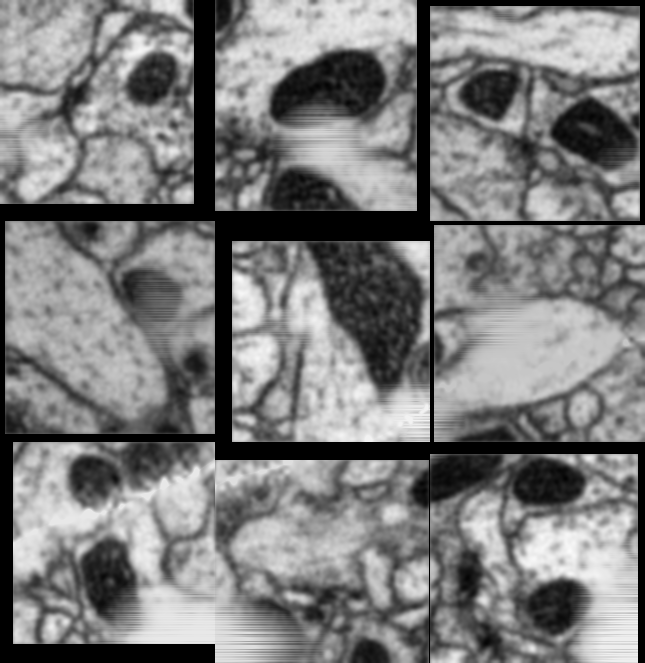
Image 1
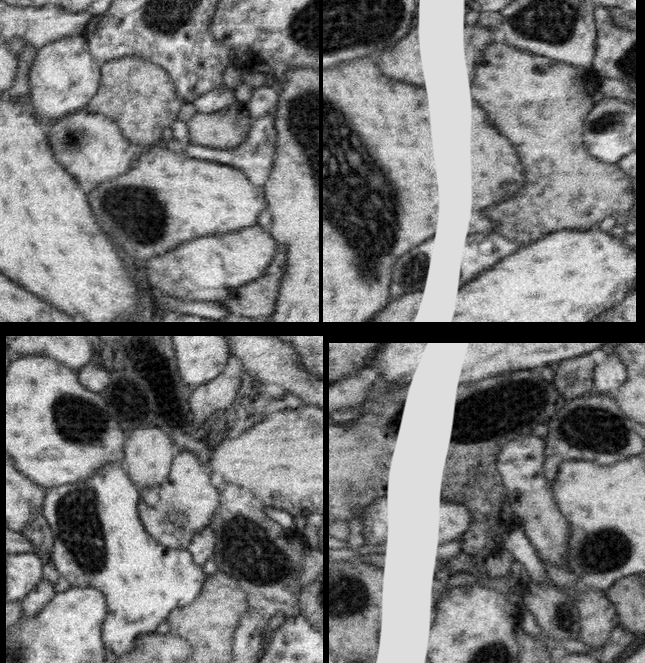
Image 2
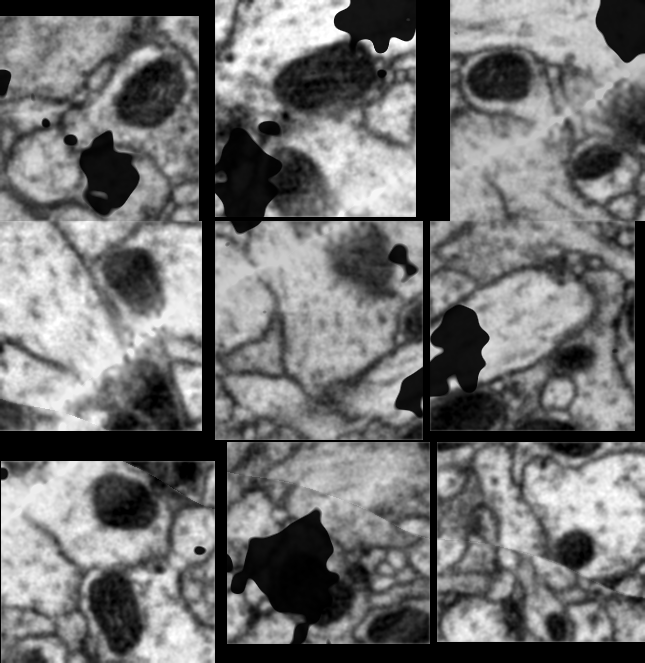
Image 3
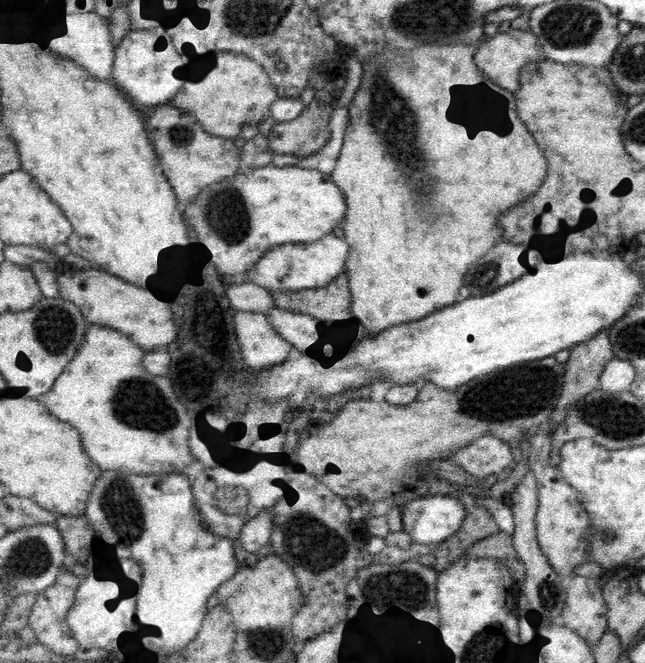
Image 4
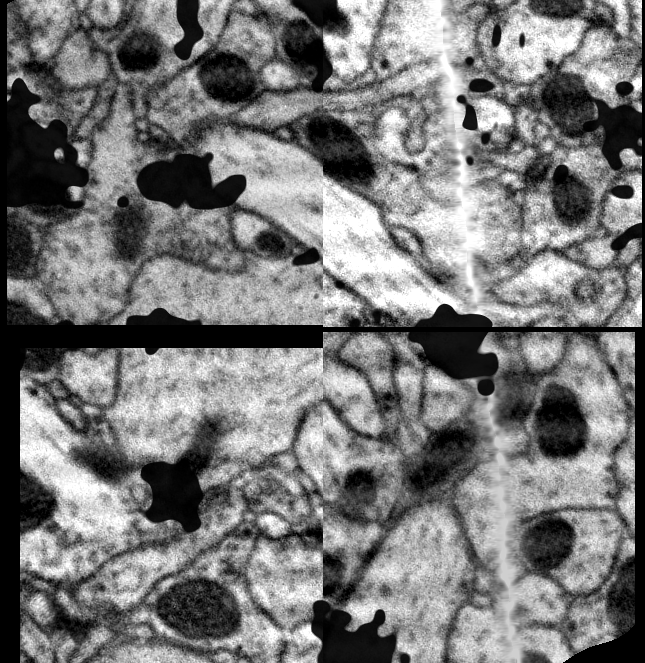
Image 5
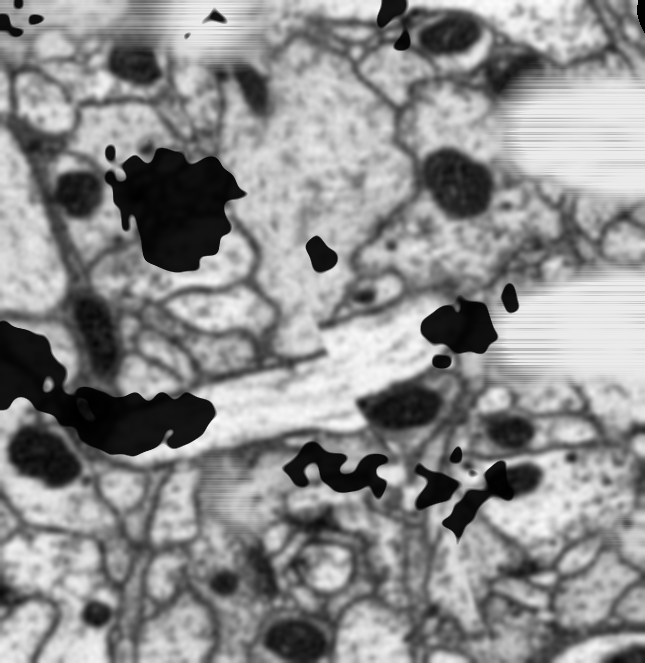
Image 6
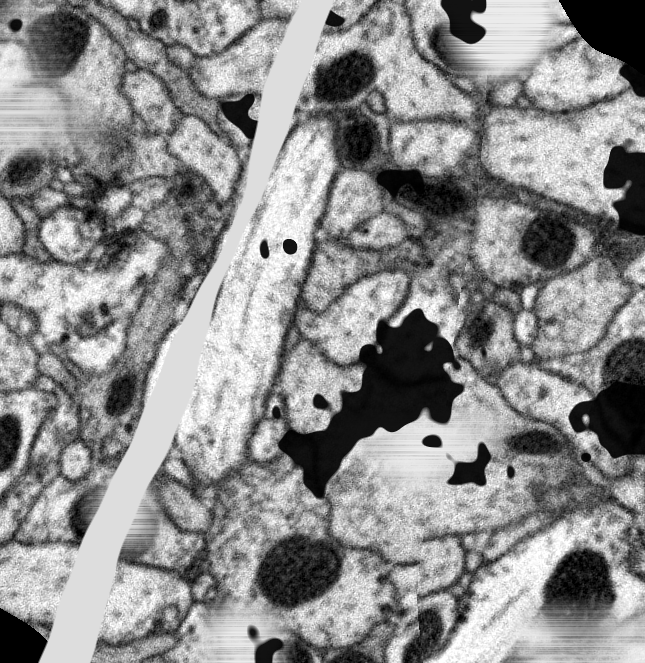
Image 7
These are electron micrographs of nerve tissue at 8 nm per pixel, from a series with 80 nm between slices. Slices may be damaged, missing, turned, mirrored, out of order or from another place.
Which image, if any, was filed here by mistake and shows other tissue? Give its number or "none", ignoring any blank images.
none

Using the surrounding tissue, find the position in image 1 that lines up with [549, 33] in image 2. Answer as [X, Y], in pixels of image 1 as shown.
[486, 106]

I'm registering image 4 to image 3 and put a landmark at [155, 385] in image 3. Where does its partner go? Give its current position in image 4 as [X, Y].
[221, 333]

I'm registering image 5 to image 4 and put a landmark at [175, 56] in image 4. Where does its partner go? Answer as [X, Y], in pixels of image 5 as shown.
[291, 644]

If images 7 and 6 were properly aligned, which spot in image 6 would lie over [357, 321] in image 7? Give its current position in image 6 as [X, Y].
[236, 313]

